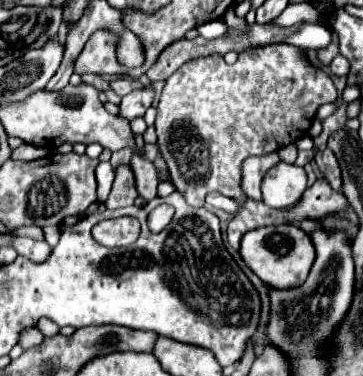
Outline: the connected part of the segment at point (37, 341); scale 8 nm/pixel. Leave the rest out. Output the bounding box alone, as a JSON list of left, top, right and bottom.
[20,330,44,350]

